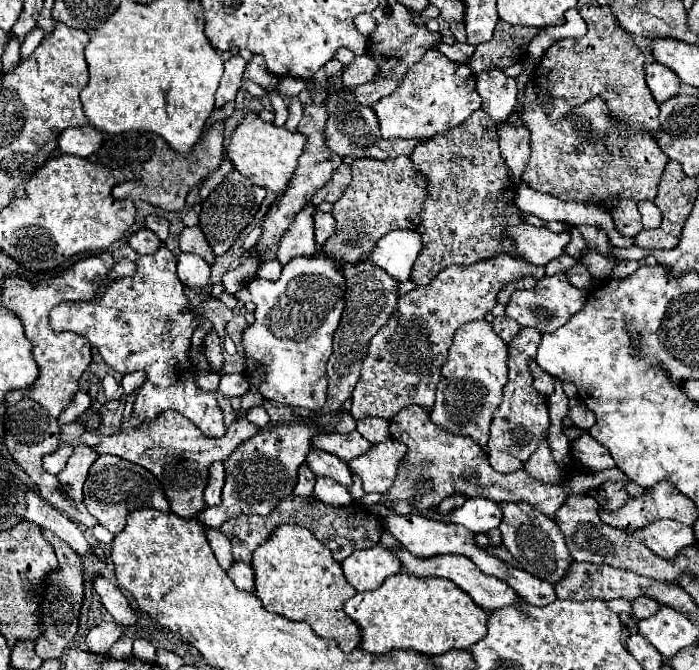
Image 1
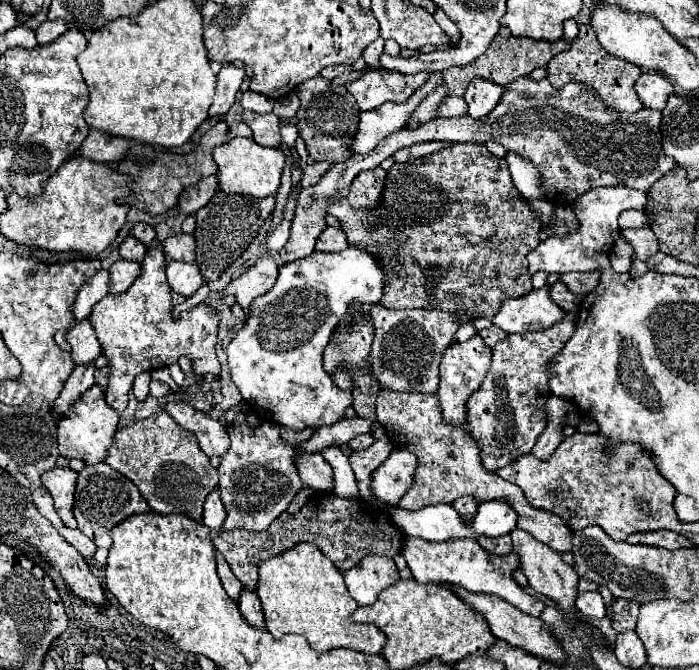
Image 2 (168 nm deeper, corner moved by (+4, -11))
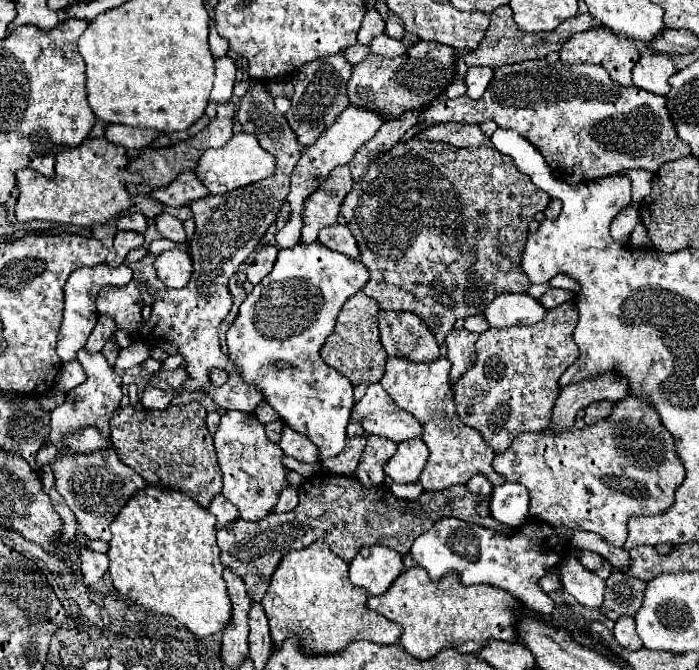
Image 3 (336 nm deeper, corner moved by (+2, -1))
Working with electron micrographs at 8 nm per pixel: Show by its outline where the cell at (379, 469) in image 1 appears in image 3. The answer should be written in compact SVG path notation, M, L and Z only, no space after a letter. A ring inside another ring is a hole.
M409 439L399 443L395 455L385 465L385 475L395 483L417 483L425 463L427 463L427 445L421 439Z

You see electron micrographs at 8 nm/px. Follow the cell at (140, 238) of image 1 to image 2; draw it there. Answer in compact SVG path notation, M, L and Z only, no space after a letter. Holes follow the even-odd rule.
M129 235L129 237L121 243L121 247L119 247L121 259L129 259L129 261L143 261L145 251L147 251L147 247L145 247L141 241L133 239L131 235Z

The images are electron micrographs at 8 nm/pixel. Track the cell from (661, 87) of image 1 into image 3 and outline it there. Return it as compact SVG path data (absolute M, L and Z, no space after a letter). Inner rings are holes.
M661 53L641 57L633 67L633 83L639 89L649 93L667 95L669 93L669 77L675 73L675 63Z

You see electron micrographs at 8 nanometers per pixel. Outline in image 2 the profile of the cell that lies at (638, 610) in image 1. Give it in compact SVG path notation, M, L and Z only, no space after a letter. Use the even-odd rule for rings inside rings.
M615 599L611 605L611 611L613 611L611 627L617 633L635 629L635 621L639 615L639 603L635 599Z

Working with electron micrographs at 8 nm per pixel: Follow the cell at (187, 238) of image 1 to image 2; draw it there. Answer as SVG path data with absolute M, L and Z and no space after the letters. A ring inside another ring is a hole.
M179 233L179 235L171 235L163 241L163 251L165 251L165 257L169 259L175 259L175 261L195 261L193 259L193 247L195 247L195 237L193 235L185 235L185 233Z

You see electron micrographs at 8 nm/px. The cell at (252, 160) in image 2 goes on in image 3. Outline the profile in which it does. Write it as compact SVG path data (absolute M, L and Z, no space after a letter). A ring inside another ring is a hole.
M249 133L233 135L233 139L219 149L207 149L201 155L199 165L195 169L195 173L205 183L205 187L211 191L211 195L227 193L227 191L233 191L237 187L267 179L267 177L271 177L273 171L275 171L275 155L265 151L261 147L261 143L257 141L257 137L249 135Z

